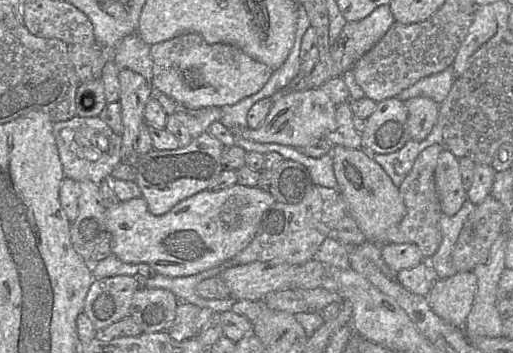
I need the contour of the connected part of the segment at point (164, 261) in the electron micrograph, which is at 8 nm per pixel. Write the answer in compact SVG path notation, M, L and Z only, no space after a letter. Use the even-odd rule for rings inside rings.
M237 183L220 190L202 190L162 215L152 214L142 196L119 202L106 212L112 255L126 263L147 263L157 274L169 277L193 275L217 266L243 250L255 236L262 215L274 202L276 199L258 186Z

